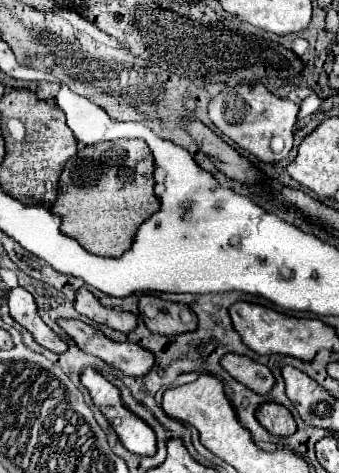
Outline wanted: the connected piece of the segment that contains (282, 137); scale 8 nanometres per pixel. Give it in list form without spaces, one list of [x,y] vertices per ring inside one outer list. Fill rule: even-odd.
[[[236,84],[226,86],[208,106],[210,120],[218,130],[234,140],[242,150],[256,156],[260,162],[280,162],[292,150],[294,124],[298,120],[300,106],[288,98],[274,96],[264,84]],[[238,128],[238,134],[236,134]]]

